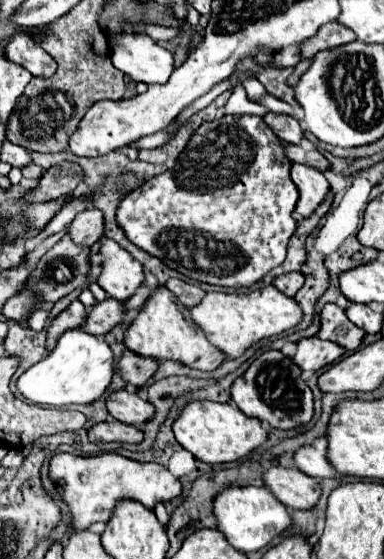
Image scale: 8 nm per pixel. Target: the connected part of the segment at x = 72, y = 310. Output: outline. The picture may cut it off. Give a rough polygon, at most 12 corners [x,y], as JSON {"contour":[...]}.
{"contour":[[74,299],[48,327],[46,349],[58,335],[82,325],[84,305]]}

